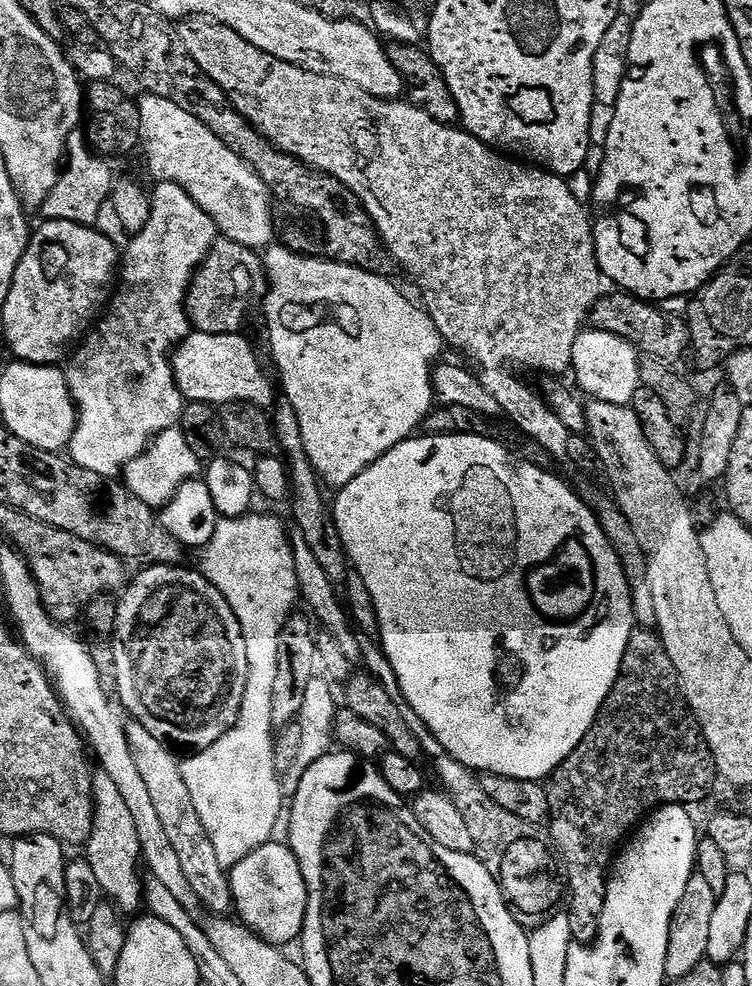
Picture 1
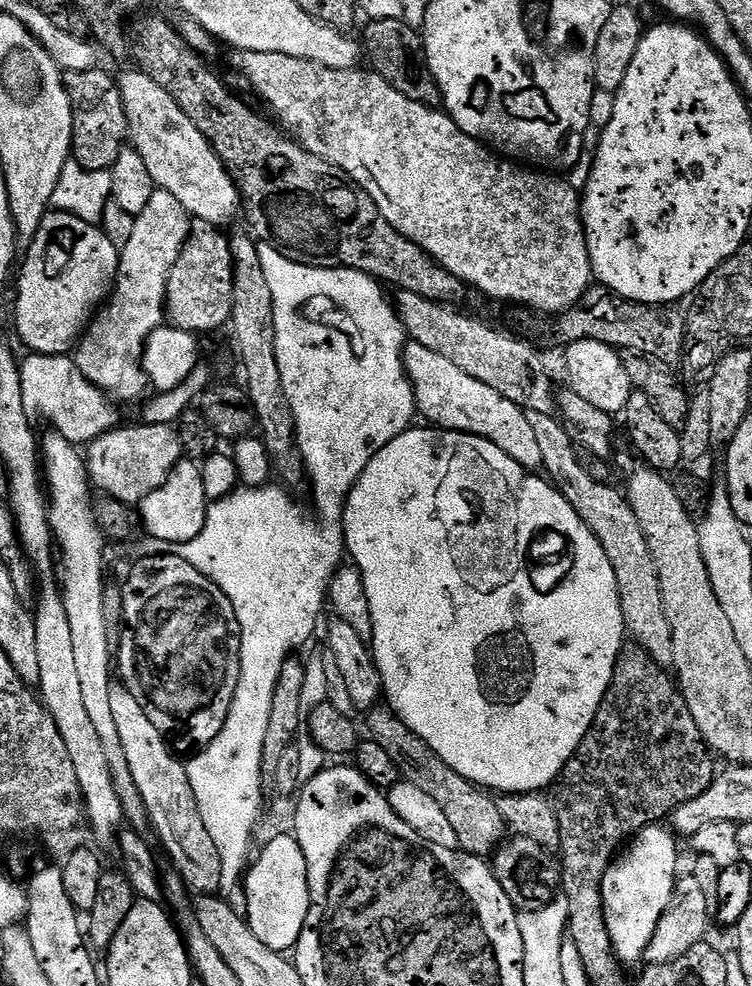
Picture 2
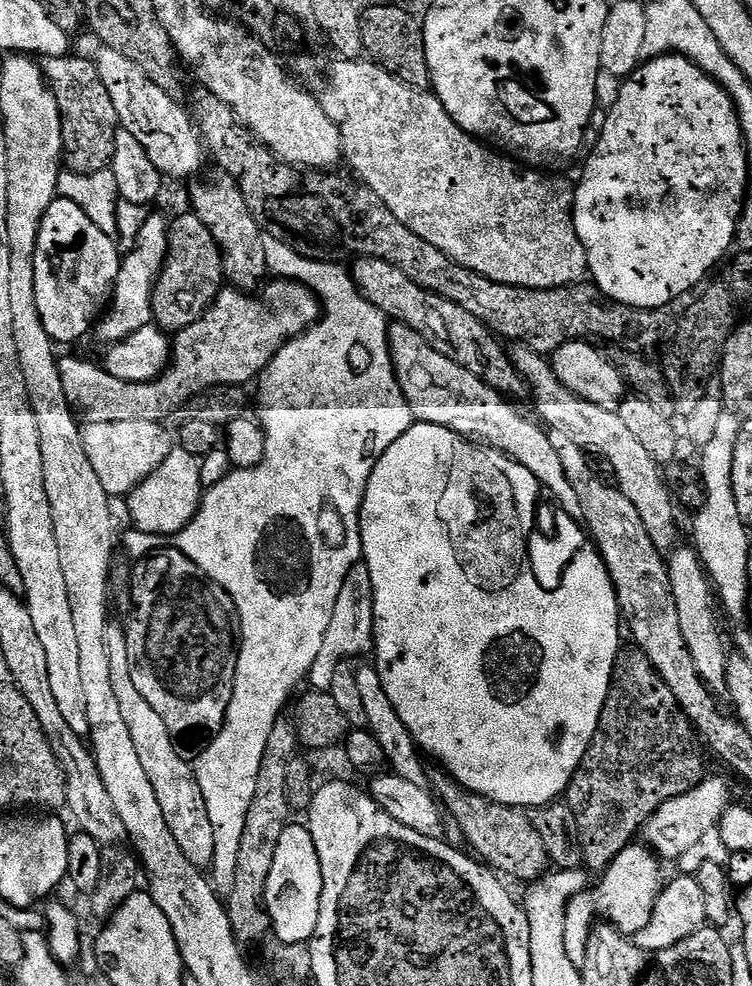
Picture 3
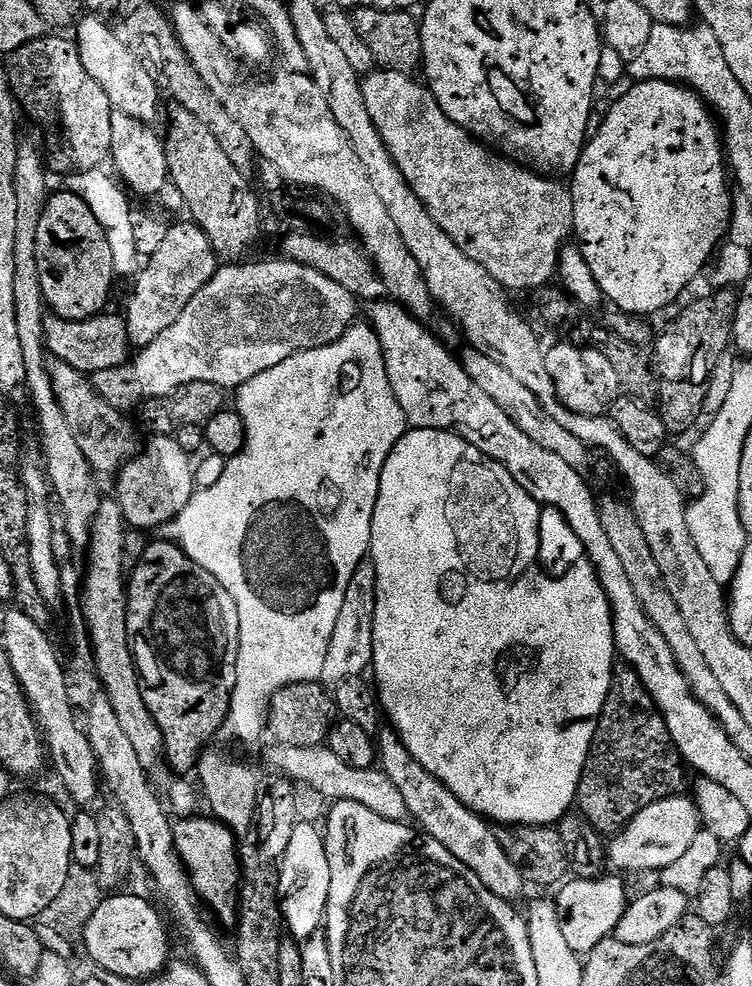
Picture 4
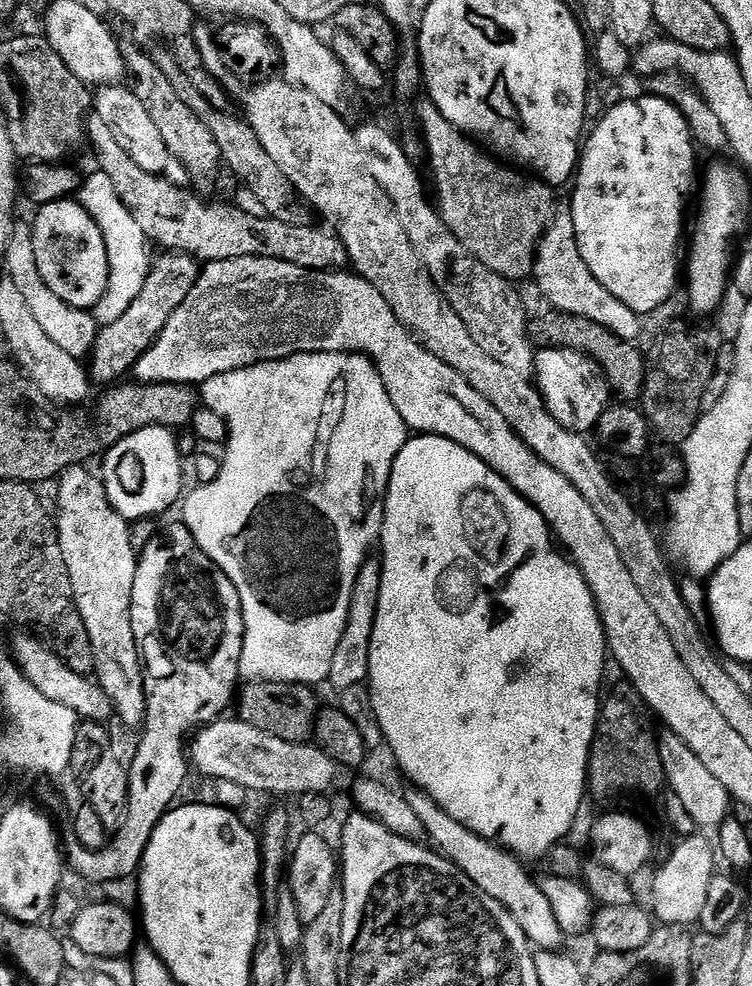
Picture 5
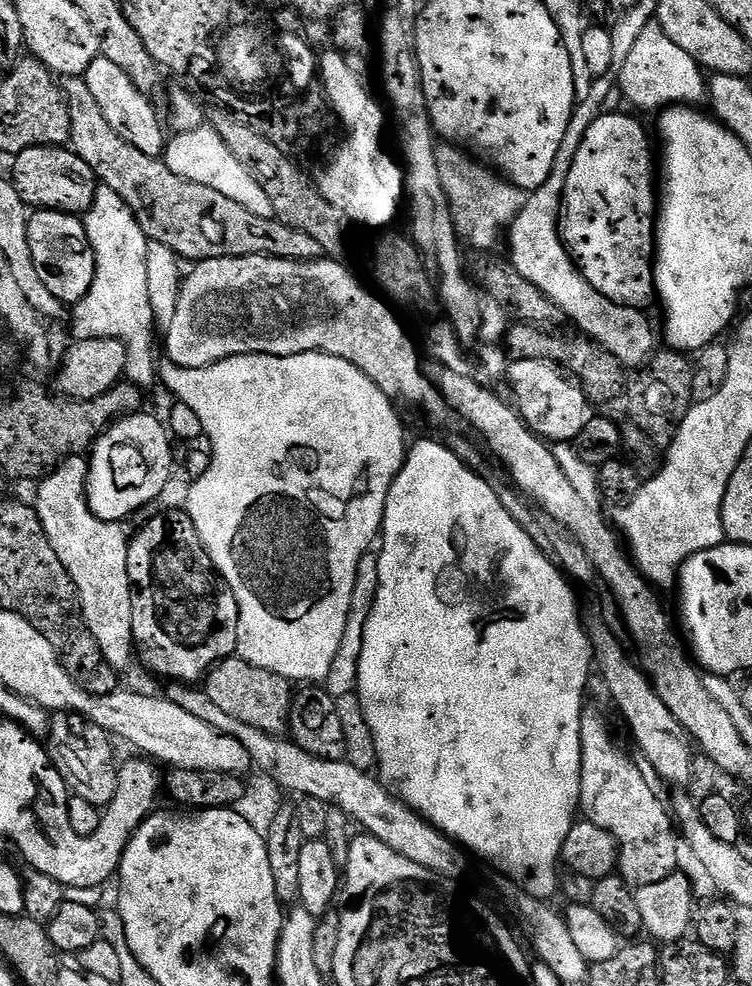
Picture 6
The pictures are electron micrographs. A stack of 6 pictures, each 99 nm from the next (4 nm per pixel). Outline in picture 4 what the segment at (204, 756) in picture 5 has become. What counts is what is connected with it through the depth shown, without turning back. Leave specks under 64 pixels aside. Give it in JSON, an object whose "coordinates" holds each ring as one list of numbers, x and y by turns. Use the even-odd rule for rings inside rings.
{"coordinates":[[272,746,268,752,268,760,275,771,286,779,297,784,309,784,314,790,319,790,329,802,345,800,358,802,358,806,366,806,366,810,374,810,378,818,386,818,390,822,405,823,409,819,408,807,402,798,398,786,390,782,390,778,379,767,355,768,346,766,334,750,327,746,311,748,310,746]]}

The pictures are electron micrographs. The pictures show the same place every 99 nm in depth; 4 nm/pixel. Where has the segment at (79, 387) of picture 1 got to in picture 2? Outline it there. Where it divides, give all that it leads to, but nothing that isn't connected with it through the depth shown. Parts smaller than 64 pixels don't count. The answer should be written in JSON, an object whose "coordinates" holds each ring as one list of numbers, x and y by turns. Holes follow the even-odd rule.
{"coordinates":[[157,191,150,198,146,210,131,221,132,229,128,232,128,241,120,248,120,265,116,271,116,287,112,289,110,299,96,313,88,326,88,331,80,337,80,343,74,352,78,370,94,386,103,388,113,401,136,400,144,391,149,391,148,376,144,373,144,347,154,334,165,323,164,295,170,278,170,270,174,262,178,262,178,254,182,254,188,235,192,233,193,217,174,198,174,194]]}

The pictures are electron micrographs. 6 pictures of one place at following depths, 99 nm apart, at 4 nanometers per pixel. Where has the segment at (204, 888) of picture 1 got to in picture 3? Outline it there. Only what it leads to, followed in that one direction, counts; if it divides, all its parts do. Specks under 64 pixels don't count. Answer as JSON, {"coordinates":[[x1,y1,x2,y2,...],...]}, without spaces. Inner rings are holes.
{"coordinates":[[116,622,109,623,106,630,106,651,110,653,110,679,114,681,114,694,118,698,118,707,122,709,122,718,129,728,138,749,138,759,150,777,150,786,154,786,154,795,158,798,158,806,162,806,162,814,166,818,166,826,174,834,174,842,178,842,182,854,190,858,194,867,208,870,214,858,214,826,210,826,210,814,206,811,206,798,202,798,202,786,198,786,196,769,180,757,175,748,174,737,166,730,166,722,138,694,138,686,134,686,134,678,130,674,130,654,128,638,123,627]]}

